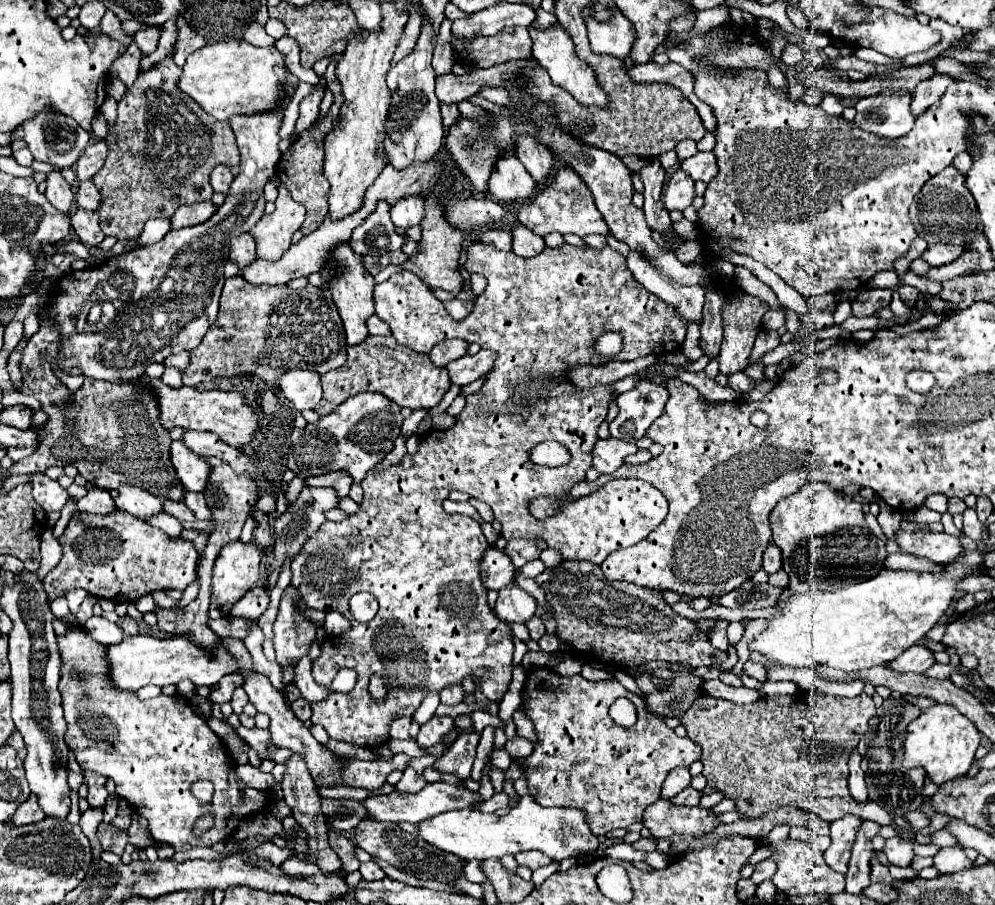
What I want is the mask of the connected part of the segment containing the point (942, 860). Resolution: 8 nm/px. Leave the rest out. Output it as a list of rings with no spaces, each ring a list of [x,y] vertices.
[[[941,848],[933,860],[941,874],[953,874],[953,872],[973,866],[973,860],[965,856],[963,848]]]

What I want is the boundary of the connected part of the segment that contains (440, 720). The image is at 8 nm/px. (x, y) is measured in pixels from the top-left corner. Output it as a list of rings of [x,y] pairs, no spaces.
[[[433,716],[429,722],[421,724],[421,730],[417,734],[417,742],[419,746],[427,748],[427,746],[433,746],[437,742],[441,742],[441,738],[453,728],[453,718],[449,716]]]

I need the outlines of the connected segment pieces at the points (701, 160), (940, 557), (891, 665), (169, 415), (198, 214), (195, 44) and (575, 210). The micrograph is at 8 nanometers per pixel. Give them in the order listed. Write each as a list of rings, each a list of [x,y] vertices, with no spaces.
[[[697,152],[695,156],[687,158],[681,168],[693,178],[693,180],[701,180],[701,182],[711,182],[717,176],[717,160],[713,156],[713,152]]]
[[[899,530],[895,536],[895,542],[909,554],[929,558],[935,562],[953,562],[963,552],[961,542],[955,536],[949,536],[945,532],[933,534],[933,532]]]
[[[911,646],[899,658],[887,662],[885,666],[889,670],[901,674],[901,672],[925,672],[933,664],[935,664],[935,658],[933,658],[931,650],[927,650],[923,646]]]
[[[141,374],[137,378],[129,380],[131,384],[143,384],[147,386],[159,406],[159,422],[163,428],[173,430],[175,426],[185,428],[185,430],[205,430],[217,434],[221,440],[225,440],[229,446],[241,448],[253,438],[253,430],[259,422],[257,412],[245,404],[245,398],[241,392],[223,392],[223,390],[211,390],[211,392],[199,392],[197,388],[191,386],[181,386],[181,388],[171,388],[161,382],[161,378],[149,378],[147,374]]]
[[[211,200],[209,202],[195,202],[193,206],[181,206],[177,210],[177,214],[173,214],[173,218],[171,218],[173,230],[201,224],[201,222],[209,220],[215,210],[217,210],[217,206]]]
[[[179,18],[177,26],[179,26],[179,36],[177,36],[173,60],[177,60],[177,66],[181,66],[191,52],[195,52],[195,50],[199,50],[199,48],[205,46],[205,38],[201,38],[199,34],[195,34],[195,32],[187,26],[187,22],[185,22],[183,18]]]
[[[561,166],[555,176],[545,182],[545,188],[519,208],[519,222],[539,236],[545,236],[549,232],[577,234],[581,238],[587,234],[609,234],[605,220],[601,218],[601,214],[597,214],[593,194],[589,192],[581,176],[577,176],[577,172],[569,166]]]

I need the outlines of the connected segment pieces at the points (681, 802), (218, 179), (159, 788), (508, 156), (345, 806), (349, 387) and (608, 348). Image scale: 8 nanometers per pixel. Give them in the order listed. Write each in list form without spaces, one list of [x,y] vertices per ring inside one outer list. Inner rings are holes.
[[[689,786],[689,788],[685,788],[683,792],[679,792],[671,802],[677,804],[677,806],[695,806],[695,804],[699,802],[699,798],[701,798],[701,792],[697,792],[697,790],[693,790],[693,788]]]
[[[219,164],[219,166],[215,166],[215,168],[211,170],[211,186],[213,186],[215,192],[223,192],[223,194],[227,194],[231,182],[233,182],[233,174],[231,174],[229,166]]]
[[[79,624],[69,626],[67,634],[59,636],[57,642],[61,652],[59,690],[67,722],[65,744],[83,770],[99,772],[115,782],[117,796],[125,798],[147,818],[155,842],[167,842],[175,850],[213,846],[229,838],[245,816],[267,804],[267,792],[241,792],[237,788],[235,764],[231,758],[225,758],[219,736],[183,696],[139,700],[135,692],[117,690],[111,682],[107,648],[93,640]],[[195,780],[211,780],[215,784],[207,808],[201,808],[201,802],[191,794]],[[229,806],[238,806],[238,810],[229,810]],[[203,814],[213,816],[213,826],[197,838],[193,826]]]
[[[505,150],[491,170],[489,192],[505,202],[527,200],[535,192],[535,182],[513,150]]]
[[[323,800],[321,810],[329,826],[333,826],[339,832],[349,832],[361,820],[369,818],[361,800]]]
[[[369,336],[359,346],[349,346],[347,360],[343,366],[329,370],[323,378],[323,400],[315,406],[319,416],[327,416],[347,398],[359,392],[379,392],[399,404],[401,408],[407,406],[415,408],[433,408],[439,404],[443,394],[449,390],[451,380],[447,370],[433,366],[429,356],[421,356],[403,344],[399,344],[393,336]]]
[[[609,332],[609,334],[603,334],[599,340],[597,340],[597,346],[595,350],[603,356],[613,356],[617,354],[617,350],[621,348],[621,334],[619,332]]]

